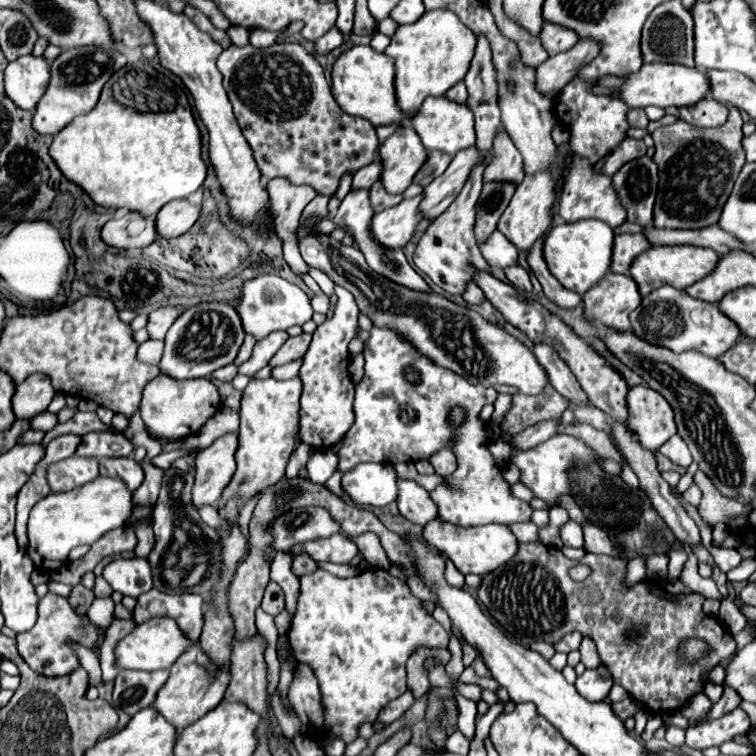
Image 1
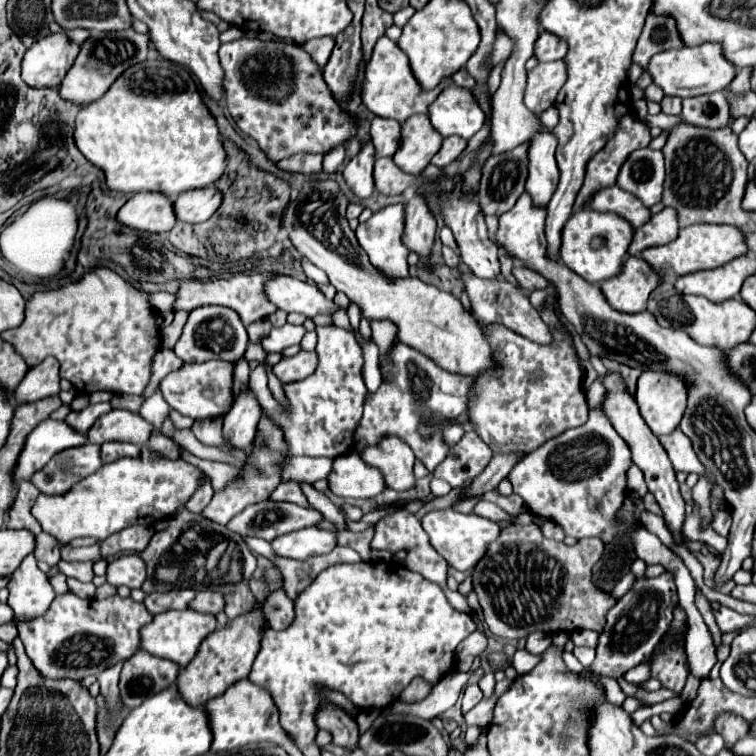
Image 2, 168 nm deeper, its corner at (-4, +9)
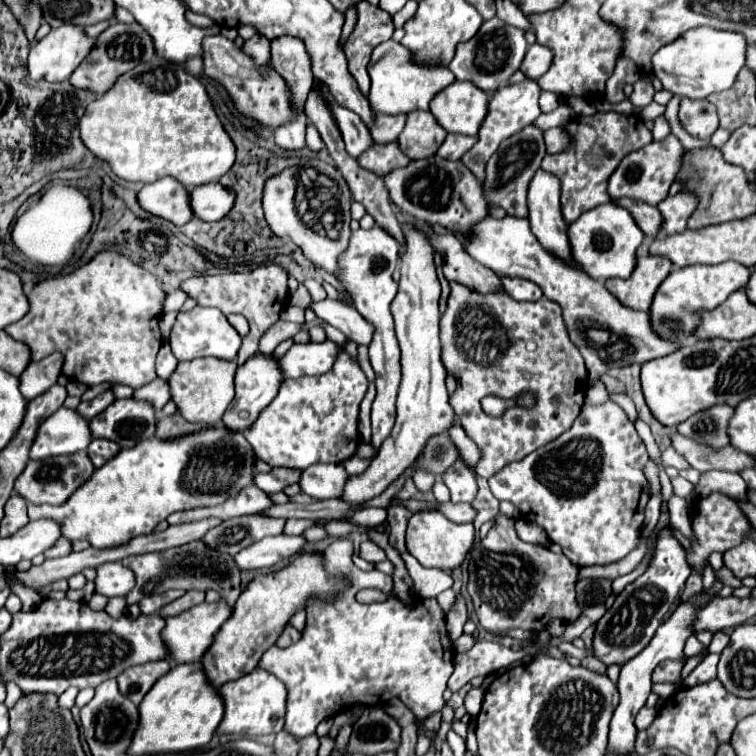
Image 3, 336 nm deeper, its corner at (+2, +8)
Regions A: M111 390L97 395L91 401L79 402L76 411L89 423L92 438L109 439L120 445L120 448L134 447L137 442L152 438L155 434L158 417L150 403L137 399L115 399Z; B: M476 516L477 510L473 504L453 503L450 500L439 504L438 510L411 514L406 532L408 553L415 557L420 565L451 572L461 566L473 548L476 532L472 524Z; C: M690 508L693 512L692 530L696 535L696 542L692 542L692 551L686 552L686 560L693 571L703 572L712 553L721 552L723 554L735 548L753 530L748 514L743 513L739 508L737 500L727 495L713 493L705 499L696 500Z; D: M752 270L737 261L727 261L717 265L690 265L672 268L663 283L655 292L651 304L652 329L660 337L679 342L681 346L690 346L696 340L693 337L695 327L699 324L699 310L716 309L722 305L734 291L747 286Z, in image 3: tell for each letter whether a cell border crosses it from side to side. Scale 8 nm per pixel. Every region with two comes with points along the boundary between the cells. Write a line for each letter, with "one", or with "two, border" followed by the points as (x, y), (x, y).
A: two, border (116, 399), (102, 410), (88, 422)
B: two, border (437, 510), (455, 522), (469, 522), (471, 524)
C: one
D: one

